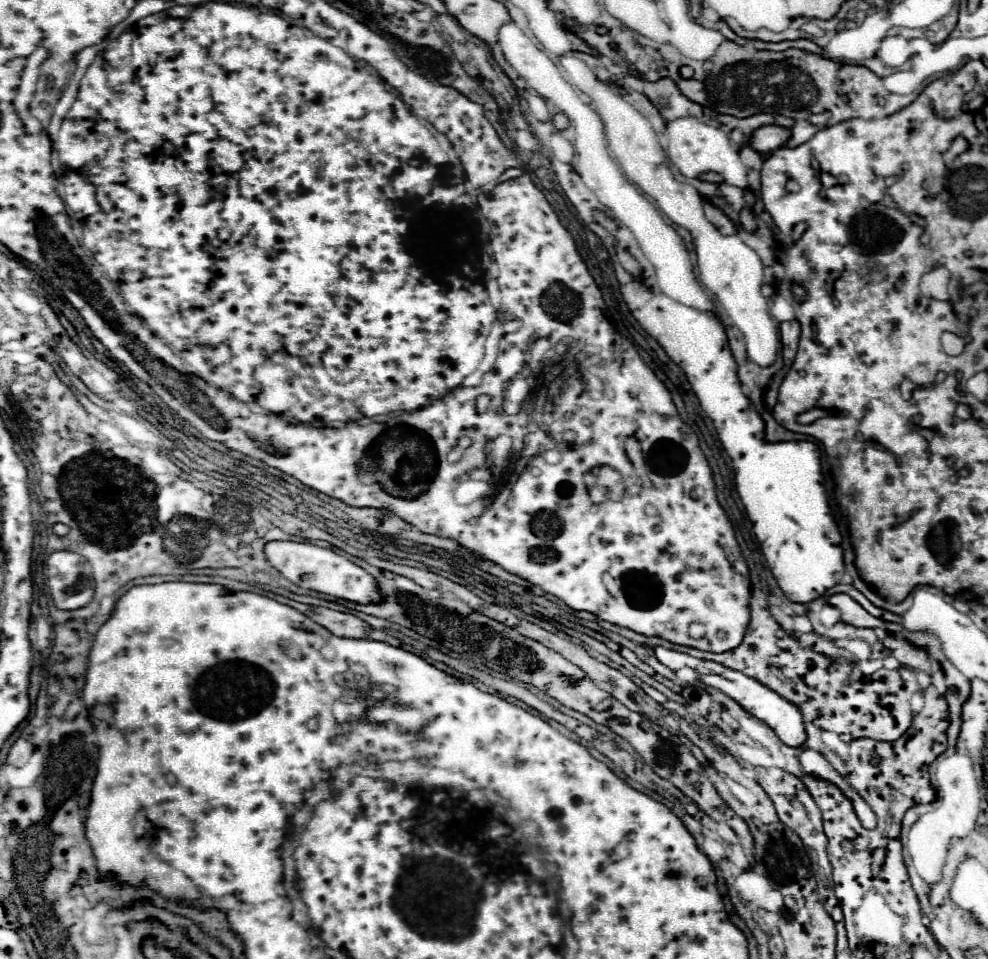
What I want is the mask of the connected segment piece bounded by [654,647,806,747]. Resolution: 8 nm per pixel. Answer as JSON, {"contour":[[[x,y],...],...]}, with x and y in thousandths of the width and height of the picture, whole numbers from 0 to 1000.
{"contour":[[[664,675],[662,677],[664,681],[664,687],[674,693],[676,698],[680,700],[686,700],[690,696],[700,696],[704,702],[706,702],[706,708],[711,712],[715,712],[717,716],[723,716],[723,718],[729,718],[731,723],[735,723],[737,727],[741,727],[749,737],[753,737],[759,746],[763,746],[765,750],[773,752],[777,758],[783,760],[783,764],[791,771],[791,775],[796,775],[798,779],[812,779],[814,773],[816,773],[816,760],[814,760],[814,750],[812,750],[812,743],[808,739],[808,735],[796,731],[794,727],[789,727],[785,721],[781,721],[779,716],[771,714],[769,710],[749,702],[749,700],[743,700],[743,698],[737,698],[729,691],[723,691],[723,689],[713,689],[713,687],[704,687],[704,685],[698,685],[694,681],[686,681],[682,677],[674,677],[674,675]]]}

